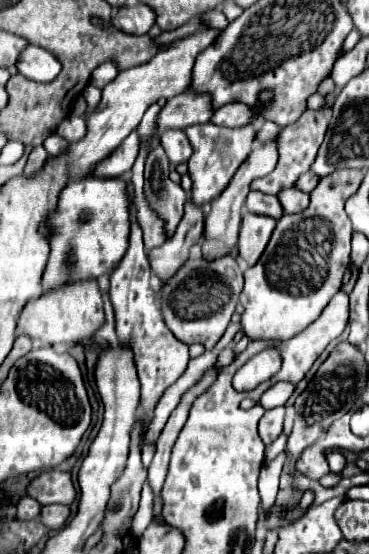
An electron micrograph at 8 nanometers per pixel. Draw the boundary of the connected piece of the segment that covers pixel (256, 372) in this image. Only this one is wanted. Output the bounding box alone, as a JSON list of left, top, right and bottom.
[232,350,280,390]

